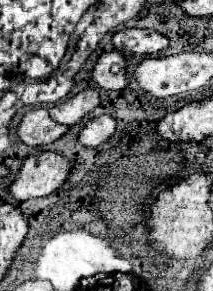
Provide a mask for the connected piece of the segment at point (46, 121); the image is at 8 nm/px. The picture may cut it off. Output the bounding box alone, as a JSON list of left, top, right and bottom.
[17,108,69,148]

